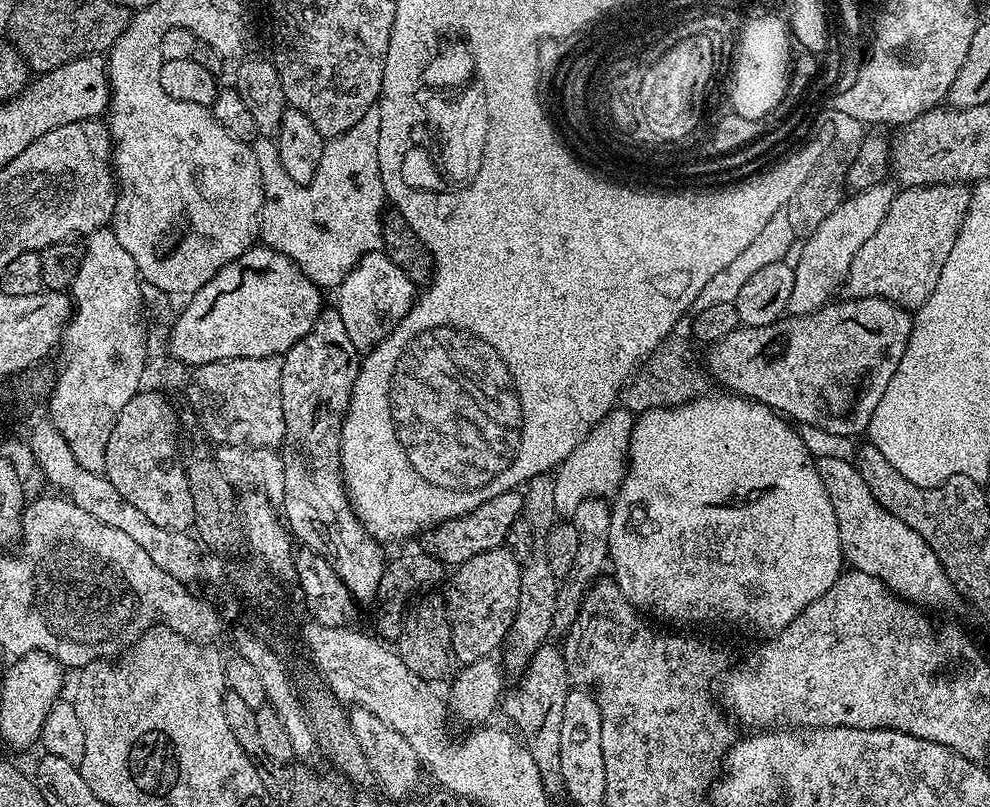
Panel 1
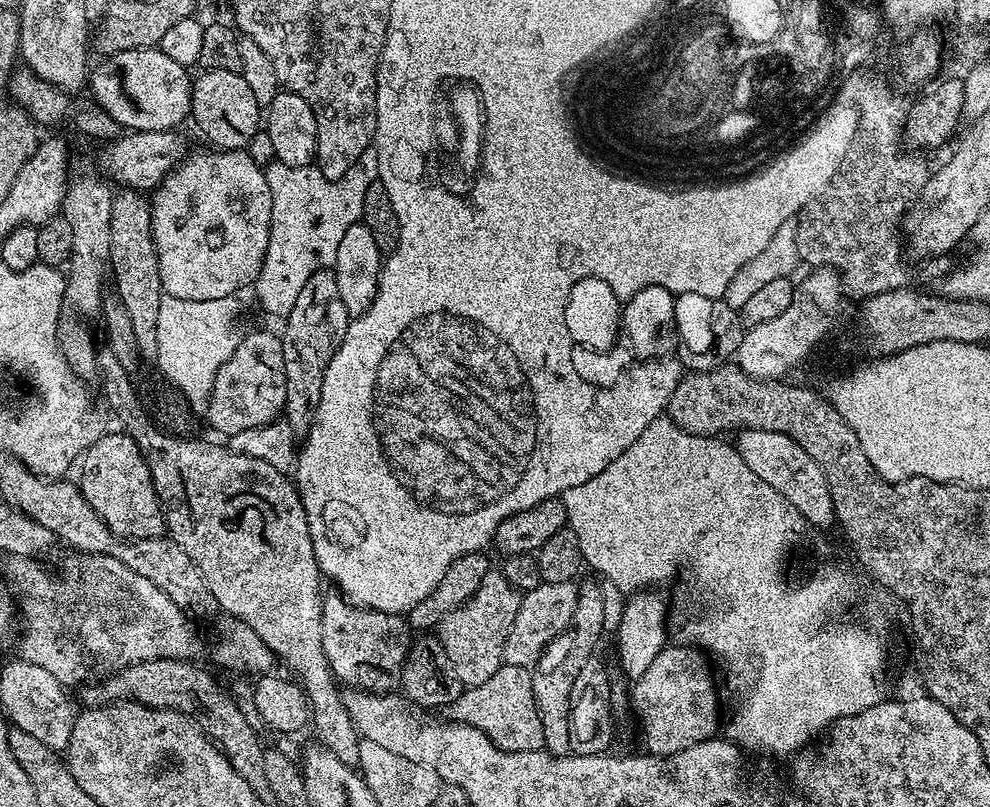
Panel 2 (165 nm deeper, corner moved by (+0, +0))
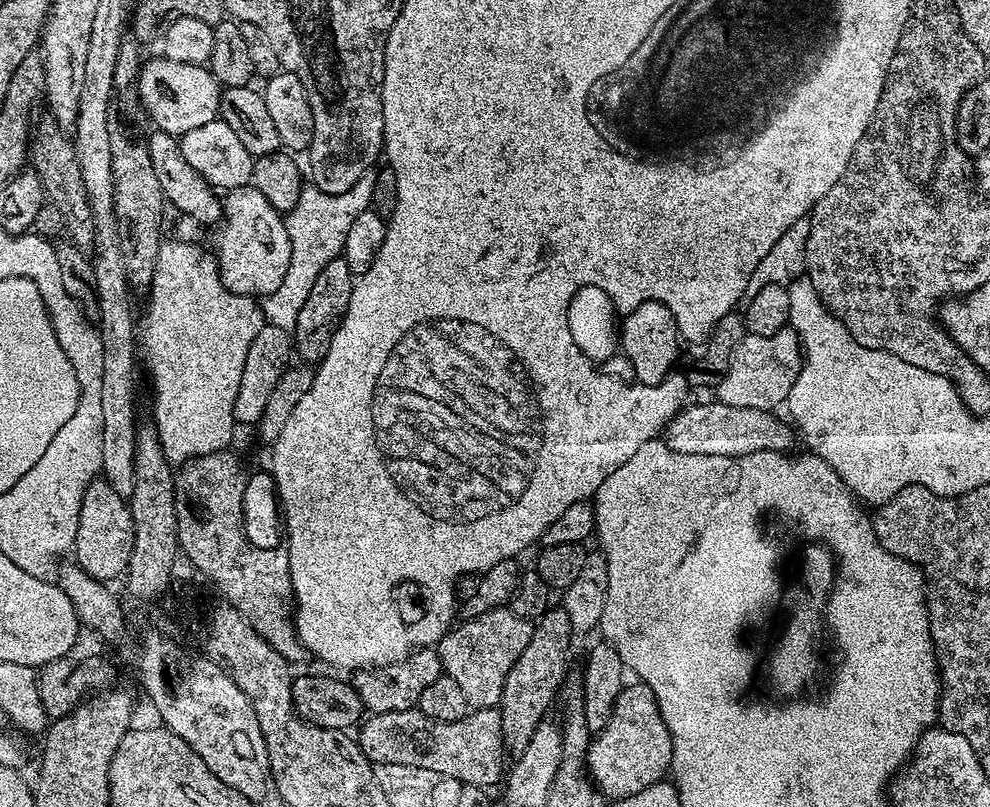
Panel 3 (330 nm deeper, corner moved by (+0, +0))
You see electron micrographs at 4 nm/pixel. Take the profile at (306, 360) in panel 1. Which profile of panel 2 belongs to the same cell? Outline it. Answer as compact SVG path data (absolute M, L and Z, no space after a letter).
M326 268L318 270L318 274L312 275L306 286L302 286L294 302L294 310L290 310L283 321L282 354L286 362L286 402L283 415L288 425L296 431L297 437L308 435L318 410L326 366L330 366L330 358L334 358L338 346L344 340L349 323L350 317L342 302L342 293L338 291L335 271Z

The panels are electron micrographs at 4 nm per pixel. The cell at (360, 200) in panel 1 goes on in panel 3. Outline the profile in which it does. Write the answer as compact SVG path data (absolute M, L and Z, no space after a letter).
M372 174L358 178L351 192L344 196L326 194L311 182L301 187L298 202L294 202L294 210L286 213L292 251L286 278L282 278L282 286L278 286L278 290L274 290L262 300L262 311L267 323L289 333L295 329L298 313L302 311L302 306L310 294L310 289L314 287L318 274L322 274L322 266L326 266L326 262L337 259L343 253L346 234L350 234L350 226L354 226L354 218L358 218L358 214L369 211L375 181L375 175Z

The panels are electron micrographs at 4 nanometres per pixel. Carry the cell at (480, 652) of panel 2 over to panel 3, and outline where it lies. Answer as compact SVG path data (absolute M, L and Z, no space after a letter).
M511 607L489 608L479 613L473 620L465 624L457 623L449 627L438 645L440 666L443 675L454 678L462 695L466 697L469 709L495 708L502 698L502 690L506 686L506 674L510 674L510 666L518 662L518 654L526 650L526 642L530 642L533 621L514 614Z

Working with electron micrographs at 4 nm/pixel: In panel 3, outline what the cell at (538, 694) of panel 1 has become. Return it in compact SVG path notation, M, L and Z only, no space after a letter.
M499 707L469 711L458 722L449 724L438 724L416 708L377 712L359 725L359 732L359 746L373 765L422 766L422 770L450 774L450 778L459 780L461 785L473 784L485 790L491 789L491 784L499 785L506 776L506 749Z

